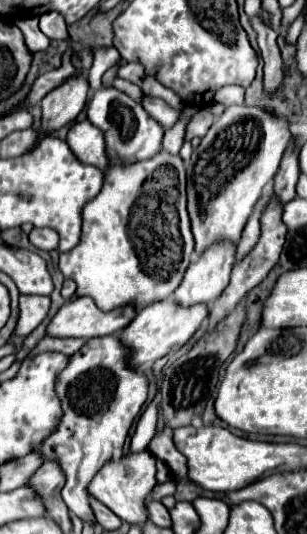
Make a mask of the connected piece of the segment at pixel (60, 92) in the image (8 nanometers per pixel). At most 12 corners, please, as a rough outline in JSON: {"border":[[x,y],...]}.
{"border":[[79,72],[43,100],[43,128],[57,130],[77,118],[89,94]]}

